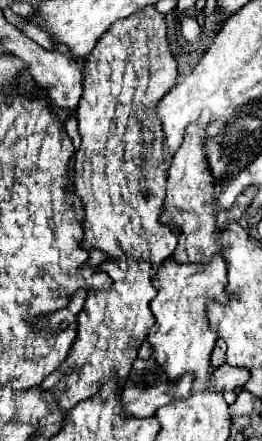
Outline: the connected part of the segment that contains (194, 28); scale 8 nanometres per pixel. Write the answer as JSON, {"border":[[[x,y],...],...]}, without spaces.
{"border":[[[192,17],[184,18],[181,22],[181,34],[188,43],[197,42],[201,34],[201,27],[197,20]]]}

